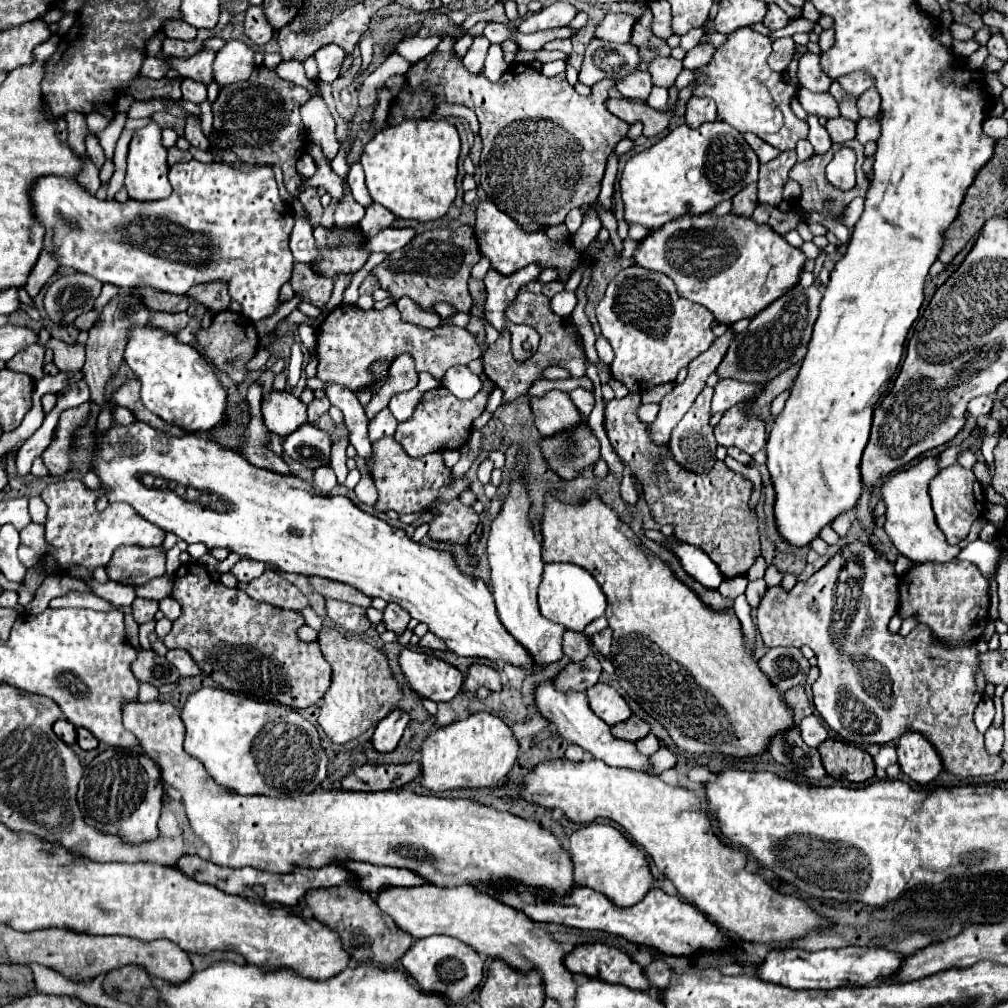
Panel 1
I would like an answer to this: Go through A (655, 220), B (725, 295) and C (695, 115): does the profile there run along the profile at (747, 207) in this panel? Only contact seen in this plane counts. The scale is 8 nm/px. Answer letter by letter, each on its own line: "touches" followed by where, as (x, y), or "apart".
A: touches (743, 188)
B: touches (740, 214)
C: apart

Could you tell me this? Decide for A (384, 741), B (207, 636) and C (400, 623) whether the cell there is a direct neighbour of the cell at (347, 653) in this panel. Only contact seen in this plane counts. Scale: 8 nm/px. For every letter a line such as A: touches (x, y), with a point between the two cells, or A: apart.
A: touches (385, 717)
B: touches (330, 668)
C: apart

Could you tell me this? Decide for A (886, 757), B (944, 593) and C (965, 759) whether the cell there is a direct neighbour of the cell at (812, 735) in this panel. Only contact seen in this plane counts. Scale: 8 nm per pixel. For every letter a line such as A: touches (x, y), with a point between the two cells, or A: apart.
A: apart
B: apart
C: touches (822, 720)

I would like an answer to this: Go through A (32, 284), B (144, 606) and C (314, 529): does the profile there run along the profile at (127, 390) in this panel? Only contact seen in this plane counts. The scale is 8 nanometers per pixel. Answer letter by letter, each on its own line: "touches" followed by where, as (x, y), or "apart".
A: apart
B: apart
C: touches (148, 424)

